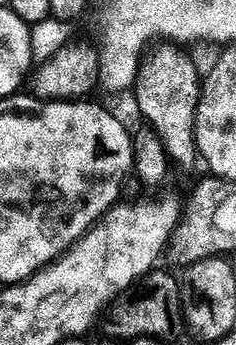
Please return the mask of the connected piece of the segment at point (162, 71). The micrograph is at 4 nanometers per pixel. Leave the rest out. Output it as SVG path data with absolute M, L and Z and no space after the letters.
M169 43L162 44L157 48L154 48L142 60L137 72L135 86L137 109L145 116L145 121L149 124L146 126L165 145L168 156L176 164L178 161L183 168L189 169L193 164L198 164L199 161L195 119L197 118L197 108L201 98L203 77L200 72L197 74L196 63L181 50L184 48L174 47Z

